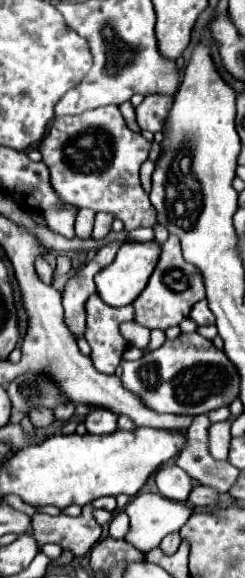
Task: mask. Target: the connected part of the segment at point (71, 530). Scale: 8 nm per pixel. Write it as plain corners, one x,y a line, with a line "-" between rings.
84,505
78,517
70,517
64,513
56,517
46,513
36,513
32,517
32,527
38,545
56,543
62,549
72,551
74,557
86,555
102,533
100,525
92,515
92,505

